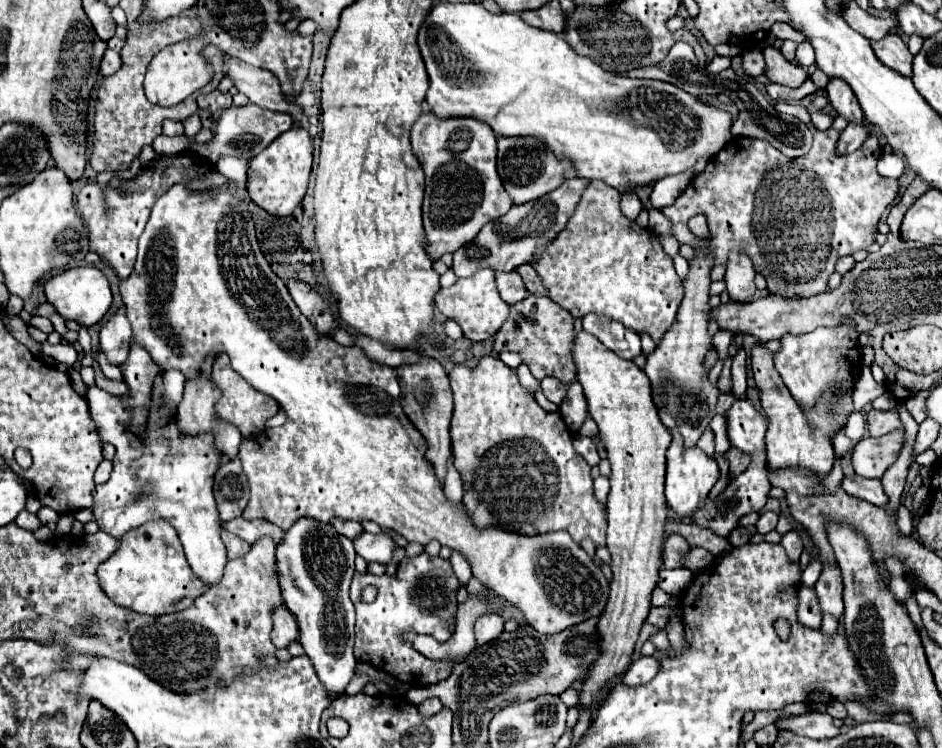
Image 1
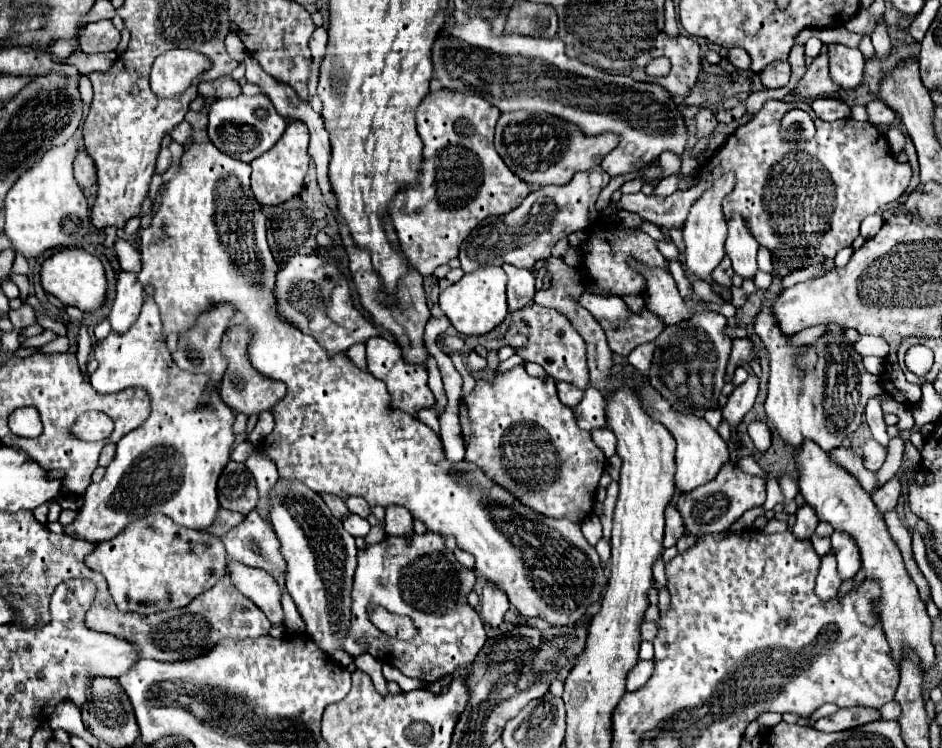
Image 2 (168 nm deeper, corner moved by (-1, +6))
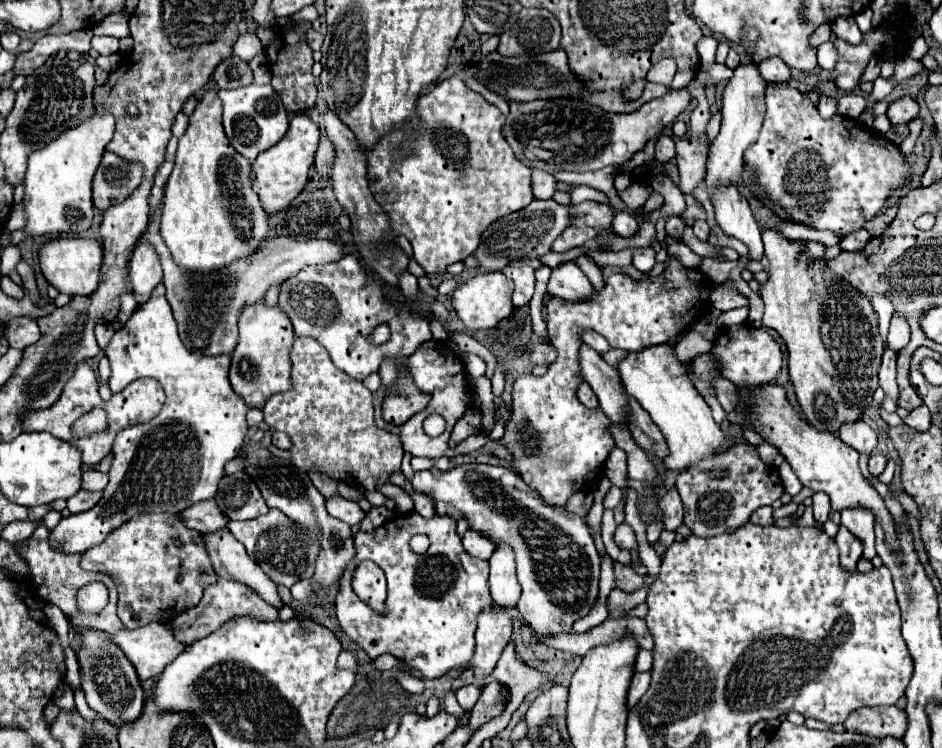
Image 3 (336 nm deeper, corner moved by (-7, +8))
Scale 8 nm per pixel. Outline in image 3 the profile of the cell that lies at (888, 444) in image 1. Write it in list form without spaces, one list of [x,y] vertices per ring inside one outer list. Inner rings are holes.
[[[872,454],[870,456],[870,462],[868,462],[868,470],[872,476],[880,476],[886,468],[886,456],[882,454]]]

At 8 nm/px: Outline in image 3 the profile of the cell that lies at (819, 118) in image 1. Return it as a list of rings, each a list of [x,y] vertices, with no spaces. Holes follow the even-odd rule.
[[[820,96],[818,110],[820,110],[822,118],[830,118],[830,116],[834,116],[834,114],[836,114],[836,100],[830,98],[830,96]]]

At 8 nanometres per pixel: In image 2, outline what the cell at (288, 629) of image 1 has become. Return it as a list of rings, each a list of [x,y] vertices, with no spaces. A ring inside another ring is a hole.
[[[228,560],[226,570],[230,572],[232,582],[238,586],[238,590],[248,596],[272,624],[284,624],[284,610],[280,604],[282,588],[278,582],[274,582],[274,576],[262,572],[260,568],[244,566],[236,560]]]

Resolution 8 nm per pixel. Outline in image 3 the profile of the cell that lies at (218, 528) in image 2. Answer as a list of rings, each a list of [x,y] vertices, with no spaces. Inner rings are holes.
[[[214,500],[208,502],[198,502],[196,506],[190,506],[188,510],[182,510],[178,518],[192,530],[206,534],[206,532],[216,532],[220,528],[226,528],[228,518],[216,508]]]

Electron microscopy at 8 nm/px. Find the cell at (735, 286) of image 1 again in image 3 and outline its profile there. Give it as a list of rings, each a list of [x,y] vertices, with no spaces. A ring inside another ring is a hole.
[[[728,186],[728,190],[720,190],[720,194],[712,198],[712,204],[716,212],[716,222],[720,224],[720,228],[728,236],[742,240],[750,248],[752,260],[760,260],[764,256],[760,226],[744,194],[740,194],[736,186]]]

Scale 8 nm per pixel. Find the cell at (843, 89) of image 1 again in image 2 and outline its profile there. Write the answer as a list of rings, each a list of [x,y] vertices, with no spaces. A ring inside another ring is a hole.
[[[842,44],[828,46],[830,56],[830,78],[842,90],[852,90],[862,82],[864,56],[858,48],[846,48]]]

